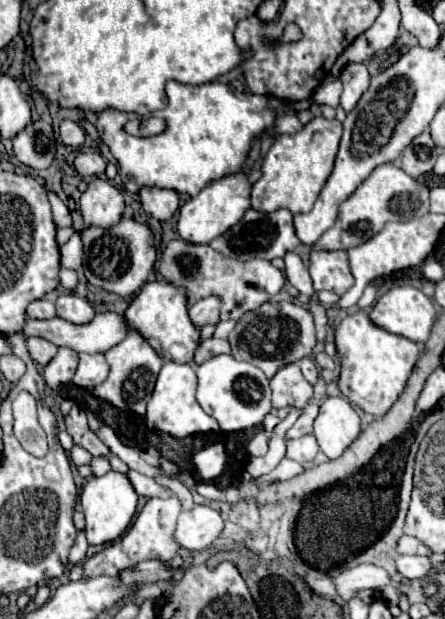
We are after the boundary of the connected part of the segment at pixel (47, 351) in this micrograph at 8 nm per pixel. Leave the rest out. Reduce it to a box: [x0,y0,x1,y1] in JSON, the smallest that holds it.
[26,336,58,366]

